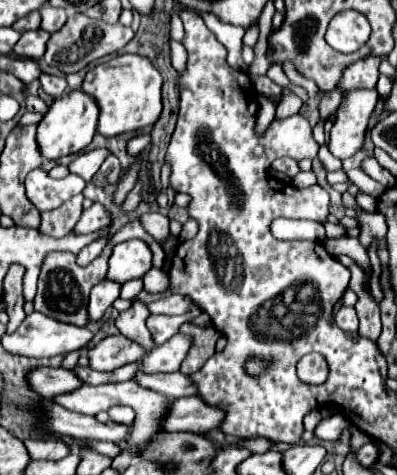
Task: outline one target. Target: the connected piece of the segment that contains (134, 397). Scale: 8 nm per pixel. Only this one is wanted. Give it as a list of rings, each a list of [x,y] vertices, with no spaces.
[[[135,381],[107,383],[107,385],[97,385],[97,387],[93,387],[93,385],[81,385],[81,389],[75,389],[73,393],[55,395],[53,401],[57,401],[65,409],[71,409],[71,411],[77,411],[77,413],[85,413],[85,415],[97,415],[99,411],[107,411],[113,405],[129,405],[129,407],[133,407],[135,417],[137,417],[137,425],[133,425],[133,439],[131,441],[133,441],[133,447],[137,447],[137,451],[139,451],[141,445],[145,445],[147,441],[151,441],[157,431],[161,431],[159,419],[165,417],[167,403],[169,403],[169,399],[163,397],[161,393],[143,389]]]

